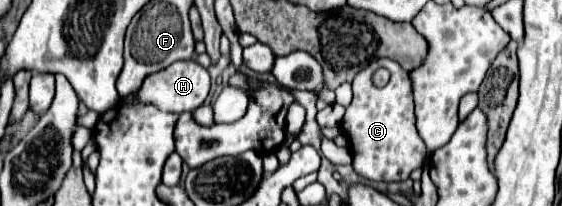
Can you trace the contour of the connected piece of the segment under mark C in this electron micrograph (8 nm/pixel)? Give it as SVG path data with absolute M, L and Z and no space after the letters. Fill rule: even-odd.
M380 58L374 60L360 74L356 74L352 82L352 90L354 90L354 98L342 118L342 132L350 138L354 170L372 182L408 180L412 170L424 166L428 154L426 144L418 136L414 126L414 98L412 98L410 72L406 72L394 60ZM378 68L390 70L390 82L384 88L378 88L372 82L372 74Z

